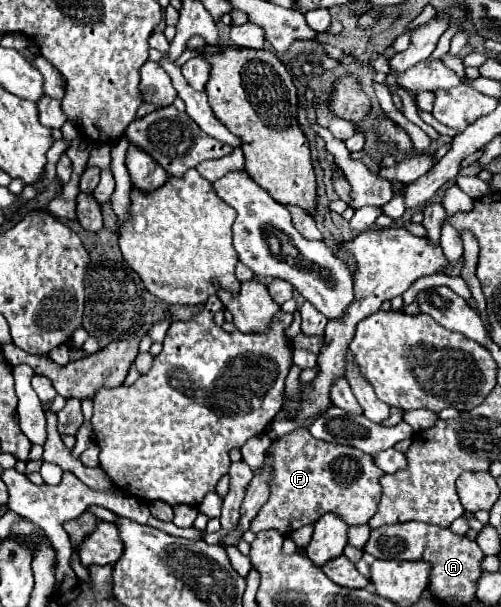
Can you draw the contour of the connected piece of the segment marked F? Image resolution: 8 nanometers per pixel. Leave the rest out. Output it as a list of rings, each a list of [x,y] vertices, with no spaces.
[[[307,430],[289,432],[279,440],[273,440],[267,450],[271,456],[275,478],[271,482],[269,500],[263,504],[259,514],[251,520],[251,532],[275,528],[283,536],[293,530],[315,524],[327,512],[339,514],[347,524],[367,524],[377,512],[381,486],[379,478],[383,472],[375,466],[373,456],[345,444],[323,442],[313,438]]]

